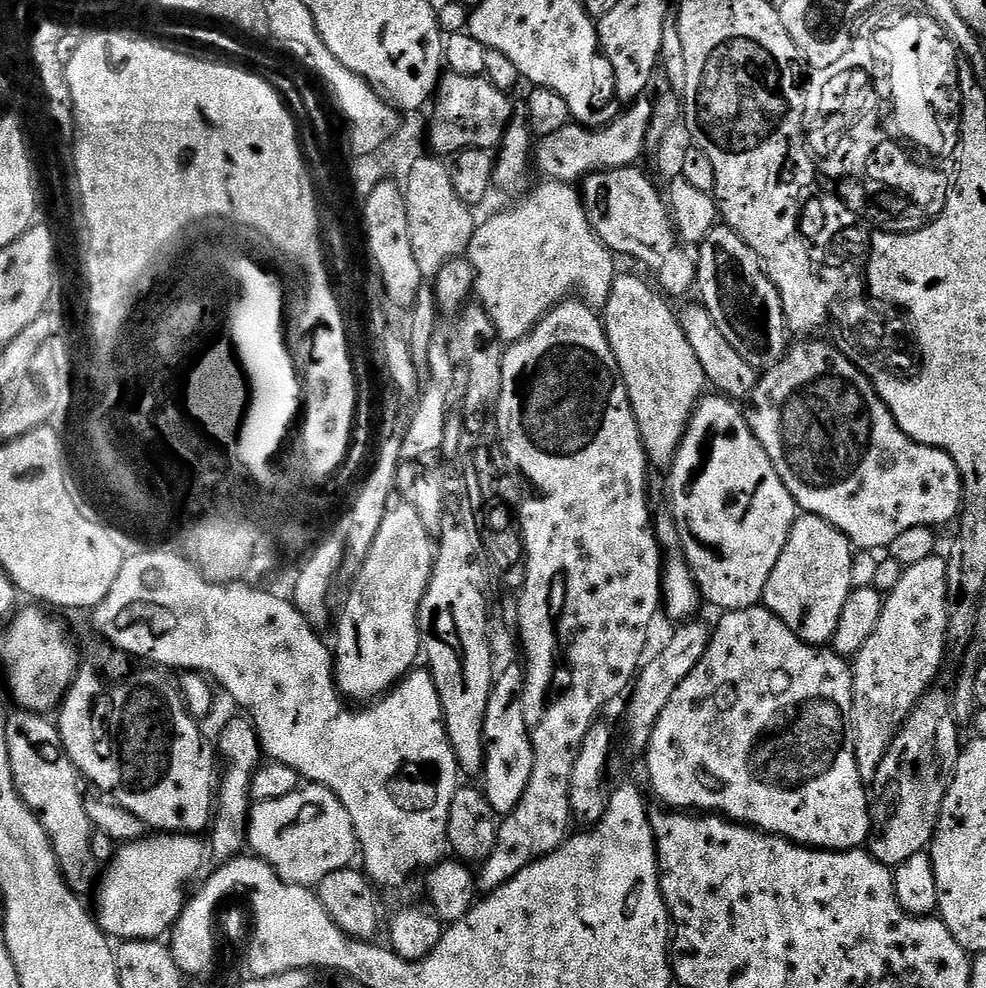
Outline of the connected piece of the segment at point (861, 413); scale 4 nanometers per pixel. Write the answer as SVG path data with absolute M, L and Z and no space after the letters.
M804 338L796 342L800 344L793 343L785 352L784 357L757 379L756 388L750 397L752 409L747 409L746 412L749 426L756 433L758 442L762 442L762 450L770 454L770 462L774 462L774 470L778 470L778 478L782 478L782 486L790 490L797 509L810 516L820 516L826 522L833 524L856 550L860 548L887 549L894 542L894 538L898 538L898 534L903 534L905 530L915 528L940 530L943 524L950 523L951 525L960 515L960 503L964 489L958 474L958 466L954 466L954 458L950 458L950 454L942 450L911 440L900 429L888 407L880 401L880 395L876 393L876 385L840 351L835 343L827 344L824 340L816 339L820 338Z

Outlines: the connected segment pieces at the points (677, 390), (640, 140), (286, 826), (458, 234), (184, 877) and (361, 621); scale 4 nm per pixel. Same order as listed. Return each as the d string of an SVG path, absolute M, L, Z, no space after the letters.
M617 275L610 298L603 306L602 319L604 332L626 382L648 463L667 469L688 429L688 419L705 395L706 381L698 357L690 342L686 342L677 313L674 308L672 312L669 301L651 286L640 276Z
M646 98L635 100L625 113L614 118L601 129L590 129L575 122L548 136L541 137L534 150L535 167L547 179L575 183L593 172L626 168L635 165L647 147L649 124L652 121L653 103Z
M314 783L300 786L285 797L253 803L246 844L287 884L303 888L319 886L326 874L349 867L358 856L354 822L346 806L323 784Z
M425 154L413 165L410 176L404 181L404 193L414 258L422 276L434 278L449 261L467 253L470 238L475 232L476 218L473 218L471 214L473 211L469 205L464 204L458 198L453 186L451 169L439 157Z
M148 834L141 840L125 843L112 857L98 884L94 912L100 927L109 937L117 936L117 941L120 942L156 940L163 937L180 916L180 910L184 907L190 892L188 883L204 868L204 852L206 856L205 841L203 844L200 838L192 834Z
M411 502L393 503L389 507L382 526L375 535L373 545L362 562L360 571L351 581L352 589L344 600L340 621L336 624L336 648L334 644L334 679L341 696L360 702L372 702L389 693L409 672L417 667L416 659L422 656L420 643L420 603L432 577L434 540L422 524Z

